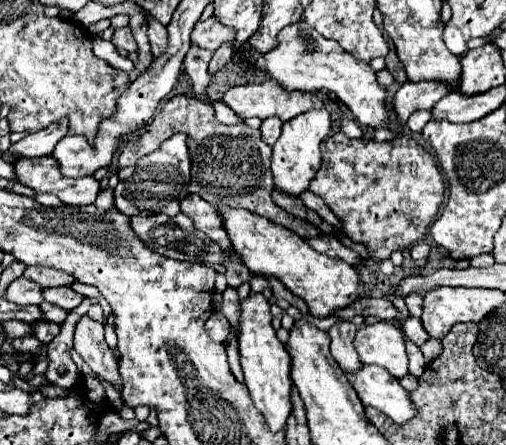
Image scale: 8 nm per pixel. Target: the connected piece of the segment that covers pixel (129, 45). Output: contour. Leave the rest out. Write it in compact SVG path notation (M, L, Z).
M126 26L126 28L120 28L120 30L114 32L112 44L114 44L116 48L126 50L126 52L136 52L136 48L138 48L138 46L136 46L136 40L134 40L134 36L132 36L132 32L130 32L128 26Z

